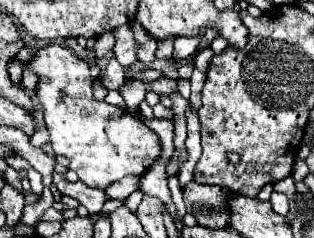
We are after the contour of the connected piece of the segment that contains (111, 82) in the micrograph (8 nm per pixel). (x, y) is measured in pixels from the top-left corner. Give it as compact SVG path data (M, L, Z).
M116 56L110 58L110 62L106 66L106 74L102 76L102 80L104 80L106 88L116 88L116 90L120 90L128 82L128 78L124 74L124 66L116 60Z

